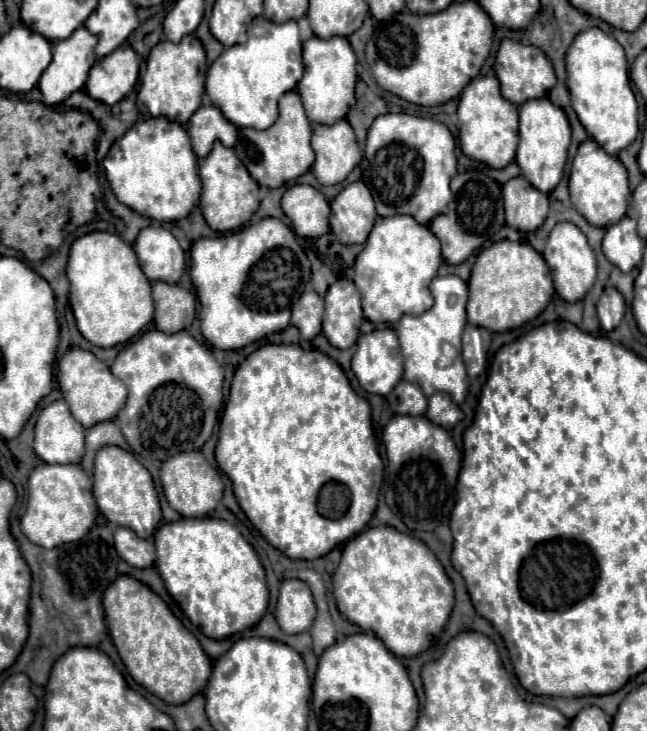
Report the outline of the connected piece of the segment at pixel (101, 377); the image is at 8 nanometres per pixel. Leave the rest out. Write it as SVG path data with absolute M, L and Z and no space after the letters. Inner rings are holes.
M80 347L68 349L64 353L64 357L58 361L58 385L60 385L60 391L66 399L72 415L76 415L76 419L80 419L80 423L86 429L96 423L114 419L126 399L124 383L120 383L120 379L116 379L110 373L110 369L104 361L96 359L94 353L80 349Z

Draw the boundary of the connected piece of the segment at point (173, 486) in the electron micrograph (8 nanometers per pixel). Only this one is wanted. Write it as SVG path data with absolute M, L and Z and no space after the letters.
M188 451L184 455L174 455L172 459L166 459L160 467L160 483L170 507L184 517L208 515L210 511L214 511L224 493L224 483L218 471L204 459L200 451Z

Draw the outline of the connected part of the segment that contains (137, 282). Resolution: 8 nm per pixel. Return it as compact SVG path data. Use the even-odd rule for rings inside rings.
M92 231L78 237L68 255L70 307L80 333L98 347L114 347L140 333L154 315L150 281L142 273L136 253L118 235Z

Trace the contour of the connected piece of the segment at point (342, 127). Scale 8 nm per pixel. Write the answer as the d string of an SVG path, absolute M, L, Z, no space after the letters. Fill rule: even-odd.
M338 119L334 125L314 125L312 149L316 153L312 173L322 185L344 181L362 159L354 131L346 119Z

